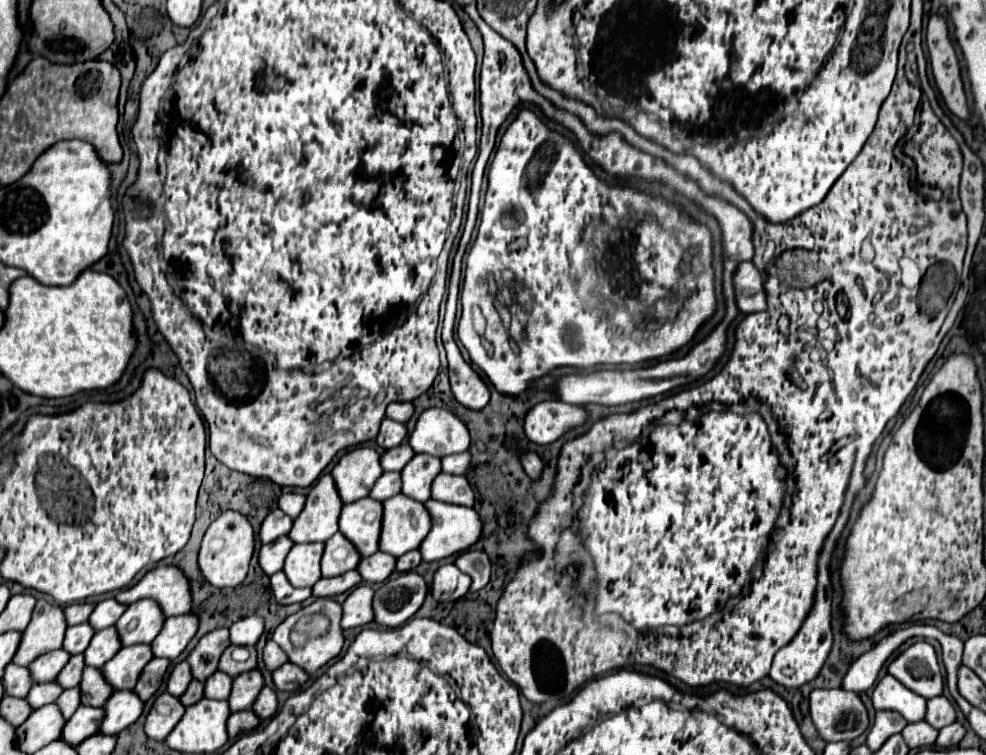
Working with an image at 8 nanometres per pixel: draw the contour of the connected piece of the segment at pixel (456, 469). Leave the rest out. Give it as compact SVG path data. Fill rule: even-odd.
M466 452L450 454L450 456L440 458L442 460L442 472L446 472L446 474L464 474L470 466L468 458L470 458L470 454L466 454Z

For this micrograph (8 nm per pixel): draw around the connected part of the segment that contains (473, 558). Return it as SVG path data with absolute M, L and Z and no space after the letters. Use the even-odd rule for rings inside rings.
M466 550L466 552L458 554L454 564L464 574L468 574L472 578L470 592L476 592L476 590L480 590L480 588L484 588L488 584L488 580L490 580L490 558L486 556L486 552Z

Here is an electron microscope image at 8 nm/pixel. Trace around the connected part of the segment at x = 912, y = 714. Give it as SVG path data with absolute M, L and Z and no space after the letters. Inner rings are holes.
M890 674L878 680L872 692L872 704L876 710L894 710L906 718L906 722L924 720L926 698L914 694Z

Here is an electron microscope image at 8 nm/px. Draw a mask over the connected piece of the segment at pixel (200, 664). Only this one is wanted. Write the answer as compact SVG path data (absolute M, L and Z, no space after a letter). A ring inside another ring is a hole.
M218 628L218 630L204 634L198 640L196 648L186 658L186 662L190 664L192 678L204 682L210 674L214 674L218 666L218 658L226 646L230 646L228 628Z

